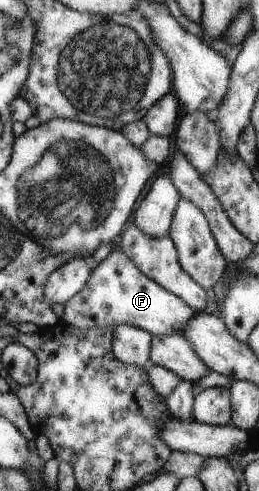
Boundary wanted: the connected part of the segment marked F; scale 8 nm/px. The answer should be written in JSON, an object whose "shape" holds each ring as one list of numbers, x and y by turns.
{"shape":[[110,250,106,259,95,265,89,274,84,286,64,304,63,315,60,321,74,328,92,328,95,326,118,326,121,324,132,325,142,330,147,330,152,336,166,336,172,333,182,333,186,323,195,315,195,312,184,301,181,301,171,292,166,292,152,279,143,275,128,257,119,250]]}

